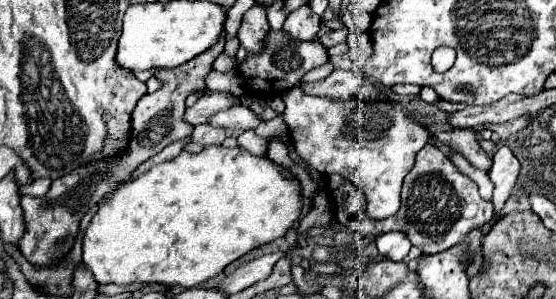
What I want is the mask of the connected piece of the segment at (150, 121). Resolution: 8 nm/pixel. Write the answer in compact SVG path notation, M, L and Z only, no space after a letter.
M225 31L221 33L221 39L211 47L211 51L205 51L205 55L197 55L197 59L191 59L189 63L183 63L175 69L161 69L155 73L155 77L161 81L161 87L139 99L133 117L131 117L131 141L127 151L117 159L101 159L101 163L87 163L71 173L59 177L53 181L51 189L43 197L31 197L21 195L21 207L23 207L23 219L25 219L25 233L19 239L19 249L23 249L23 257L29 259L35 267L47 267L55 261L61 261L73 247L75 237L79 233L79 221L85 217L85 213L97 205L107 193L119 187L121 181L129 179L131 173L145 163L149 157L157 155L161 149L165 149L169 143L181 141L185 137L191 137L193 125L183 121L185 113L185 97L193 91L205 89L205 75L211 71L213 61L225 47Z

